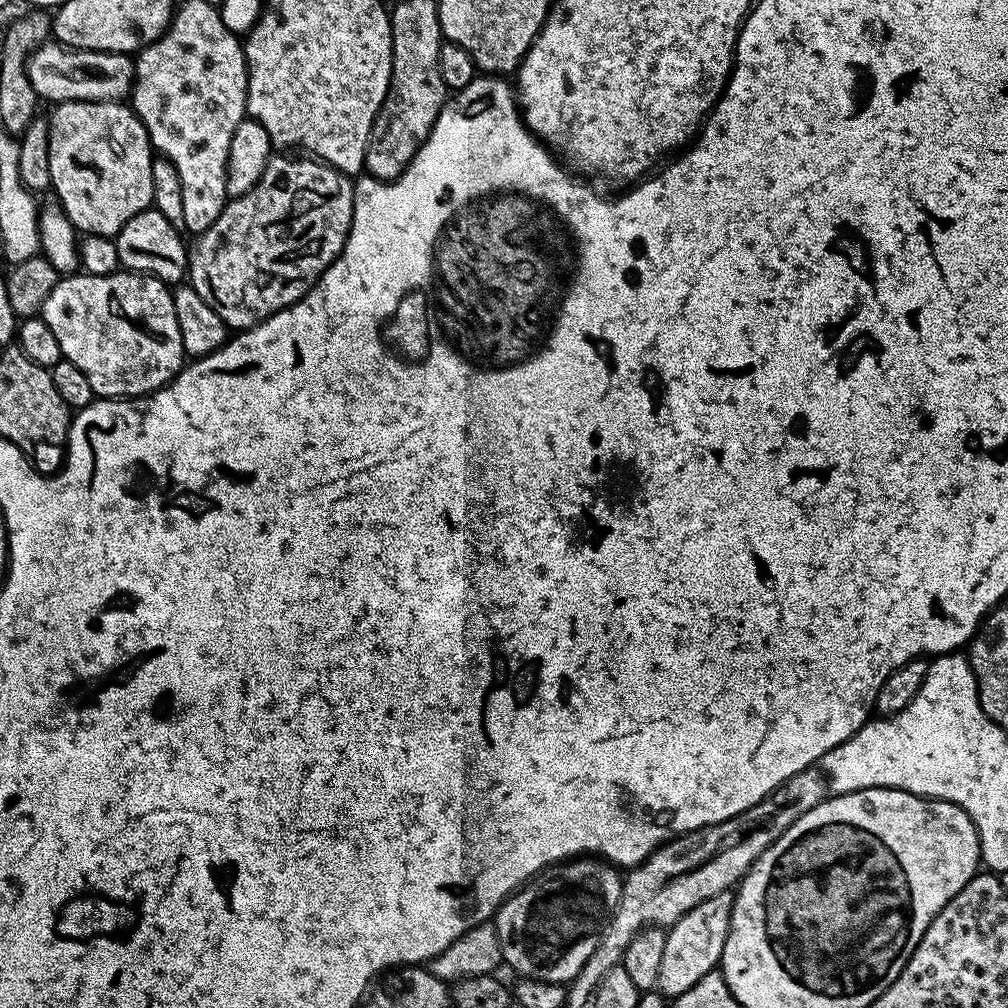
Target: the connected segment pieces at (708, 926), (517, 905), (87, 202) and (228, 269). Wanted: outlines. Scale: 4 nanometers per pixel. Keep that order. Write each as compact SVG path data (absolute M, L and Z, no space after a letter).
M732 892L714 894L714 898L698 902L694 910L678 918L678 922L667 929L666 947L656 983L661 996L675 998L686 994L686 990L690 990L690 986L694 986L698 978L710 974L719 965L720 955L726 946L726 934L730 930L732 898Z
M573 858L536 873L496 910L494 925L500 940L503 963L508 963L520 978L563 986L571 984L578 970L586 966L586 958L594 954L600 935L612 919L612 911L618 906L623 889L621 873L603 858Z
M65 100L57 103L47 119L50 130L51 191L56 192L59 207L68 215L77 233L116 237L142 210L152 207L154 149L144 123L127 103L115 100Z
M273 155L257 184L248 193L229 199L214 226L195 237L196 245L191 245L188 254L187 279L191 288L232 330L252 328L275 312L297 304L336 261L348 241L353 181L337 168L315 158L291 160L288 156L291 155Z

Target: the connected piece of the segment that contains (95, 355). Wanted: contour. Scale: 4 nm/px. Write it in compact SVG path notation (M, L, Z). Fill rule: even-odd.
M117 270L105 276L68 274L50 290L42 315L54 338L58 338L58 346L62 346L64 359L74 362L86 374L97 397L147 396L173 380L186 363L172 293L173 289L158 278L141 276L138 272Z

